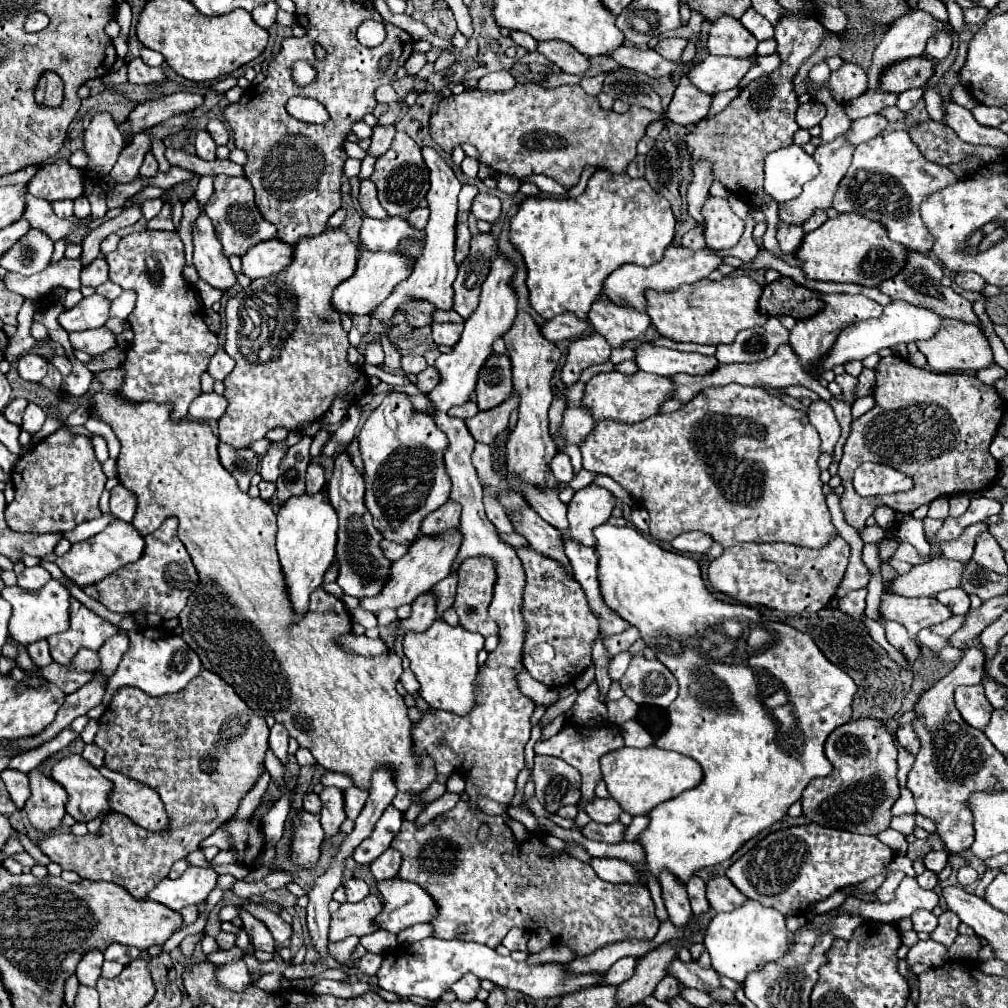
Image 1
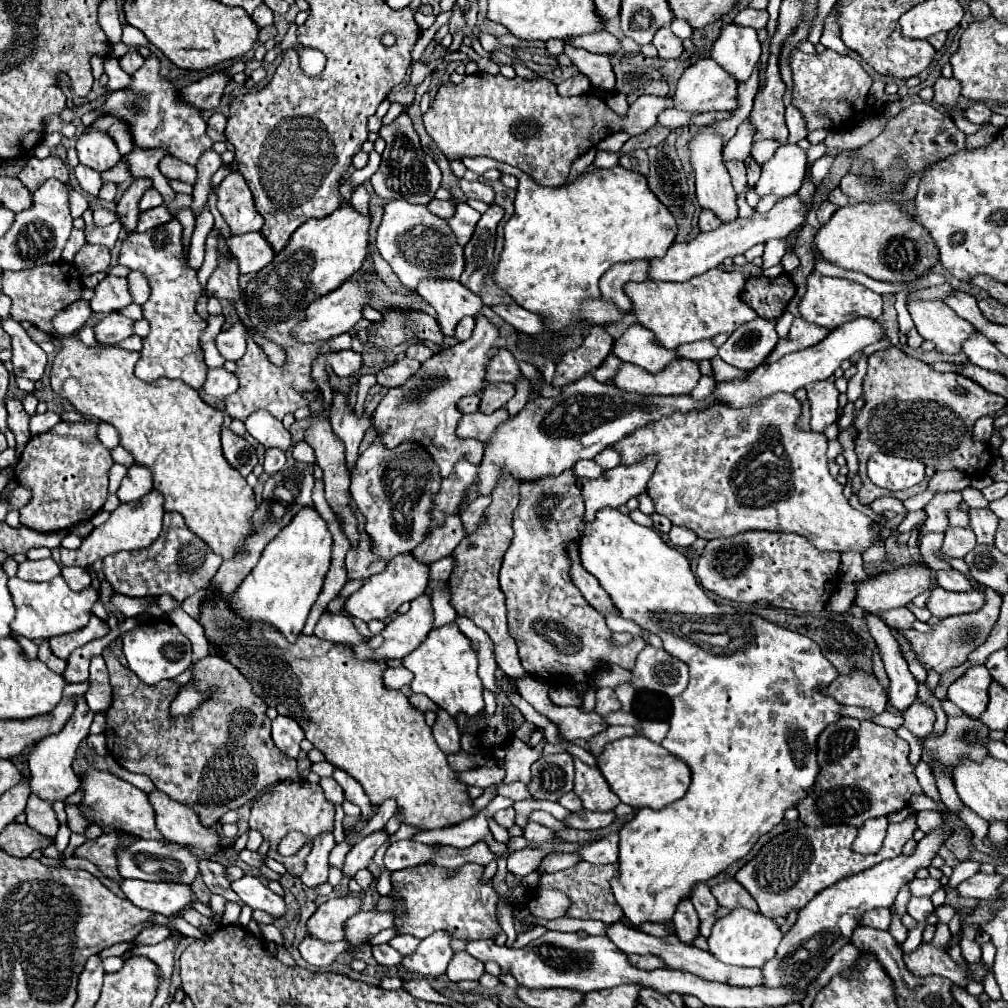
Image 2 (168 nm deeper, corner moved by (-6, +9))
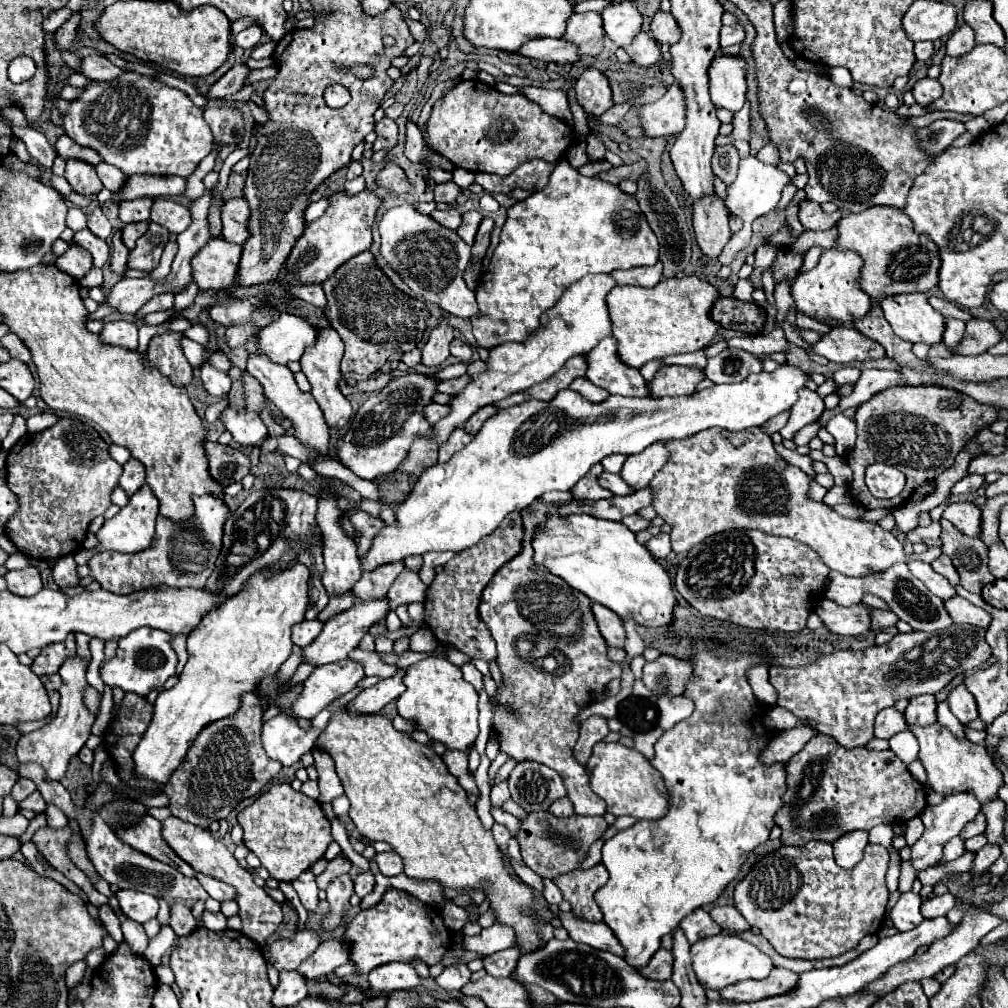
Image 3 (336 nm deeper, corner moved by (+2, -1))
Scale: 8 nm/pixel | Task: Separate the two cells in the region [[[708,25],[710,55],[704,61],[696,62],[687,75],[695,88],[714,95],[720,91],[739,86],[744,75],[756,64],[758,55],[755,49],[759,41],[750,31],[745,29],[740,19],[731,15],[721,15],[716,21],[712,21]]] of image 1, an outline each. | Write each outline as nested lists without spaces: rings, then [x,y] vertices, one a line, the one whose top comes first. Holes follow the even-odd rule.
[[[721,15],[708,25],[710,54],[742,58],[756,53],[759,41],[745,29],[740,19],[731,15]]]
[[[756,53],[737,58],[710,54],[704,61],[696,62],[687,73],[695,88],[714,95],[739,86],[749,69],[756,64]]]

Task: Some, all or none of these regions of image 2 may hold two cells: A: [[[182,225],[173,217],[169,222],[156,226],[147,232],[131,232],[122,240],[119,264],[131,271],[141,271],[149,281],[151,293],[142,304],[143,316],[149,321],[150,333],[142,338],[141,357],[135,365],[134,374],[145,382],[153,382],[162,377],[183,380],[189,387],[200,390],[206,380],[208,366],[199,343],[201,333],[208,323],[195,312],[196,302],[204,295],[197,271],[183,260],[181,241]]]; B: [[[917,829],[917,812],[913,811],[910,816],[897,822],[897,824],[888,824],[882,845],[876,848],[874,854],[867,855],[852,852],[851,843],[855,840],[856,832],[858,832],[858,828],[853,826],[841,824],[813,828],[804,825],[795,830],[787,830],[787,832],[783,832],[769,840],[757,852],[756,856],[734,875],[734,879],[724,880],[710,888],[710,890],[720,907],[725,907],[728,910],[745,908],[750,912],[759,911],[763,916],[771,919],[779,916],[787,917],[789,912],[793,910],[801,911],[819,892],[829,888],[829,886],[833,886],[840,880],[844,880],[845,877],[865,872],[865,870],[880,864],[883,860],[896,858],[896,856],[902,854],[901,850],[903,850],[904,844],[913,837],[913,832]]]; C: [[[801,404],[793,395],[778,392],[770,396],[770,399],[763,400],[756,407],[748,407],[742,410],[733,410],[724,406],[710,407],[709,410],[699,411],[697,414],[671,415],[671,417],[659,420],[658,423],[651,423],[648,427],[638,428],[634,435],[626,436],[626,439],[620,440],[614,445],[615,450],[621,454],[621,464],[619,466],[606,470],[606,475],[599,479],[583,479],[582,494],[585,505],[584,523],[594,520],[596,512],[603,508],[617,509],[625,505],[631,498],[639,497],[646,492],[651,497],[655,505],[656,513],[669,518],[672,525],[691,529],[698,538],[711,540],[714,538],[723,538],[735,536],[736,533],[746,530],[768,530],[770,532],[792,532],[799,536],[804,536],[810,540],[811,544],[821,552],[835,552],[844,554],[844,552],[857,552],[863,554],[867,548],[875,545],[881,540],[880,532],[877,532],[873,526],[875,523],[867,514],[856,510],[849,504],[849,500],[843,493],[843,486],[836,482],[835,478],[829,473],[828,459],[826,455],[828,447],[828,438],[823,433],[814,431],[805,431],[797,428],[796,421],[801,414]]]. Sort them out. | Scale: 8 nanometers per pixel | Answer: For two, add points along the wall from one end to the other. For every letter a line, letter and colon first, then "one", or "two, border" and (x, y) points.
A: one
B: two, border (734, 878), (751, 896), (758, 910)
C: two, border (621, 464), (632, 463), (649, 454), (657, 459), (651, 476), (646, 483), (646, 491)

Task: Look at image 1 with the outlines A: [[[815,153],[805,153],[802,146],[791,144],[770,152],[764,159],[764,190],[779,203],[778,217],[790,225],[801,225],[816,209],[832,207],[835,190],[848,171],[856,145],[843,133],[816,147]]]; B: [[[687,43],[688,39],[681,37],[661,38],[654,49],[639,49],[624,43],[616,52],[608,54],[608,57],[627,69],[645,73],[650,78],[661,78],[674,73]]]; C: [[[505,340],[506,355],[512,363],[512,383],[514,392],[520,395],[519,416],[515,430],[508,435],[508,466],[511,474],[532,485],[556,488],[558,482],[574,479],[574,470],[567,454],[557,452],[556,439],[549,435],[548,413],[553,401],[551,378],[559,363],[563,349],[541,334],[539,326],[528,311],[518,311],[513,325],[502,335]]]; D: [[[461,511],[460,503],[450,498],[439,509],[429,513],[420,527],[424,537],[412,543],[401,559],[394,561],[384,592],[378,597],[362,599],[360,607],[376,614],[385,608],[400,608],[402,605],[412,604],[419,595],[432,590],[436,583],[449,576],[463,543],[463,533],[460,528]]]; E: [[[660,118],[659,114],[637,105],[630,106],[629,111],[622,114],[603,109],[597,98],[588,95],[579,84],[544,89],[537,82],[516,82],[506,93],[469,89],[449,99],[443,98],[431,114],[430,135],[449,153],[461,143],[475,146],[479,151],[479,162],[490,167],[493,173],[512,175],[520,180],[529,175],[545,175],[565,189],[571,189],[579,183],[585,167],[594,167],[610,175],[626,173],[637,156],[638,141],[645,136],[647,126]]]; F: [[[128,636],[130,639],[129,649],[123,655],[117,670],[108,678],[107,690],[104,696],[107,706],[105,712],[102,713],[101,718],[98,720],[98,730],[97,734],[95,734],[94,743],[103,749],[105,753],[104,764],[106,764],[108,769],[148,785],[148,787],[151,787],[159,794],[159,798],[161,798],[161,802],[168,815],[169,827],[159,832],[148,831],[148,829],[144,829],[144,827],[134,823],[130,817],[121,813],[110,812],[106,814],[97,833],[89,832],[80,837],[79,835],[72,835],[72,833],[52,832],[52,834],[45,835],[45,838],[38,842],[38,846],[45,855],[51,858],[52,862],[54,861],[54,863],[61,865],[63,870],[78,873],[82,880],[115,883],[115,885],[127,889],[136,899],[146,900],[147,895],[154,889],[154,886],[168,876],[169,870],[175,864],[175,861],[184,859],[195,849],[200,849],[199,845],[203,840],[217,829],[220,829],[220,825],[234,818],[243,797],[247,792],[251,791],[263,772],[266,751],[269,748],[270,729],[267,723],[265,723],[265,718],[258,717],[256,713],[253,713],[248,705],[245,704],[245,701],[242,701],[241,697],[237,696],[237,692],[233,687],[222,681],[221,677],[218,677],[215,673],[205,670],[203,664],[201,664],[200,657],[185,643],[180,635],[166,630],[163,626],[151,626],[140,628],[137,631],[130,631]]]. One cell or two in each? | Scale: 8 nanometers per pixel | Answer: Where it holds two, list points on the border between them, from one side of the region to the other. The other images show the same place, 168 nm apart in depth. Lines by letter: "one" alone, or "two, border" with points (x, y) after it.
A: two, border (812, 154), (812, 157), (818, 164), (819, 172), (802, 187), (796, 197), (779, 205)
B: two, border (653, 50), (665, 57), (676, 63)
C: two, border (558, 452), (547, 464), (549, 470), (558, 481)
D: two, border (459, 526), (457, 525), (436, 534), (424, 536)
E: one
F: two, border (203, 667), (198, 676), (174, 693), (152, 696), (136, 686), (126, 684), (107, 702)

